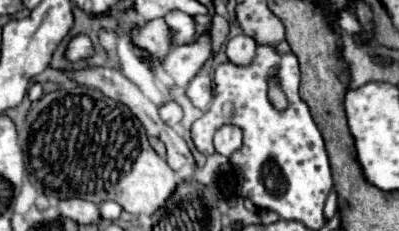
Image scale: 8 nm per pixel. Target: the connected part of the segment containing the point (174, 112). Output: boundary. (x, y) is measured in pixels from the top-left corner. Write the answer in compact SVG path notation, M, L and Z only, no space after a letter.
M169 102L169 104L165 104L165 106L159 108L159 116L161 116L161 120L163 120L165 124L175 126L177 122L181 122L181 118L183 118L183 110L179 108L179 104Z

